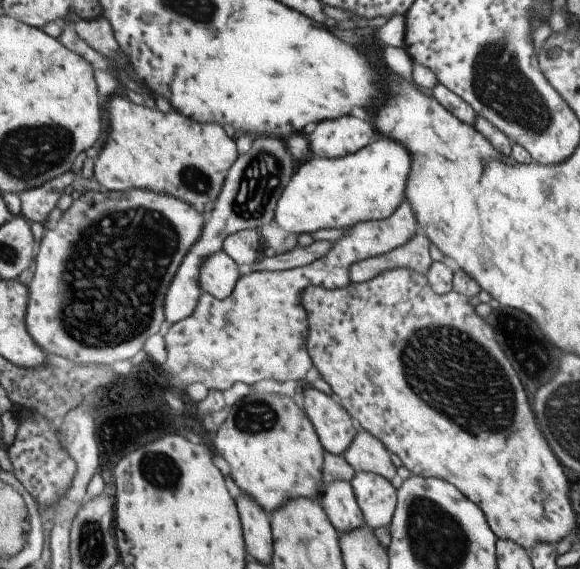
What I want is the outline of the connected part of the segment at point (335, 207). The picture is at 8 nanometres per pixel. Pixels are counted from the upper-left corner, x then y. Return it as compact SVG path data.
M375 139L355 153L338 158L311 155L293 172L274 209L277 229L311 234L317 229L350 228L359 222L389 217L404 199L409 155L401 145Z

